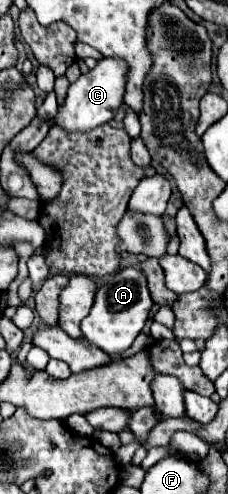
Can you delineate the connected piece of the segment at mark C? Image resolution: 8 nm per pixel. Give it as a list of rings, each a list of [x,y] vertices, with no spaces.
[[[105,57],[103,61],[99,61],[95,69],[91,69],[89,73],[81,75],[75,83],[71,83],[65,105],[59,109],[53,123],[63,127],[65,131],[91,131],[113,119],[113,115],[117,113],[115,109],[119,109],[123,103],[127,73],[127,61],[119,61],[119,57]]]

